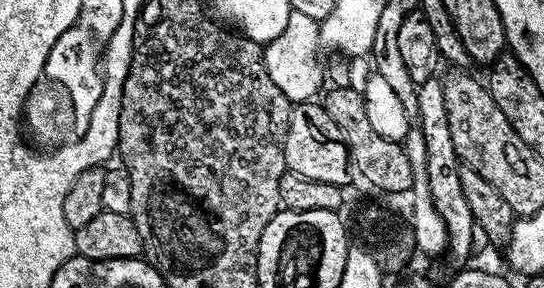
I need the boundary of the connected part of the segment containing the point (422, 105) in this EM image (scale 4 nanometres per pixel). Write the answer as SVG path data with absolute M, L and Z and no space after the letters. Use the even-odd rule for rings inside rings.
M433 78L418 85L418 118L422 126L422 138L426 142L426 178L430 186L430 198L434 202L434 210L438 210L438 218L448 231L449 256L456 266L464 266L469 262L468 255L474 252L472 247L473 230L476 219L470 214L470 206L466 202L466 194L462 194L461 162L454 150L454 142L450 138L450 122L446 119L446 98L442 95L443 83Z

